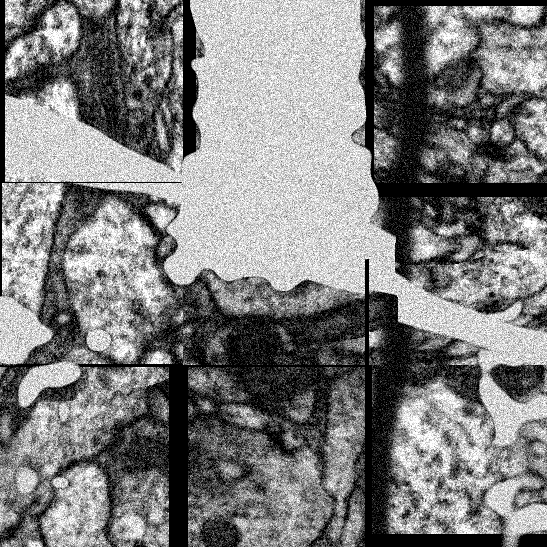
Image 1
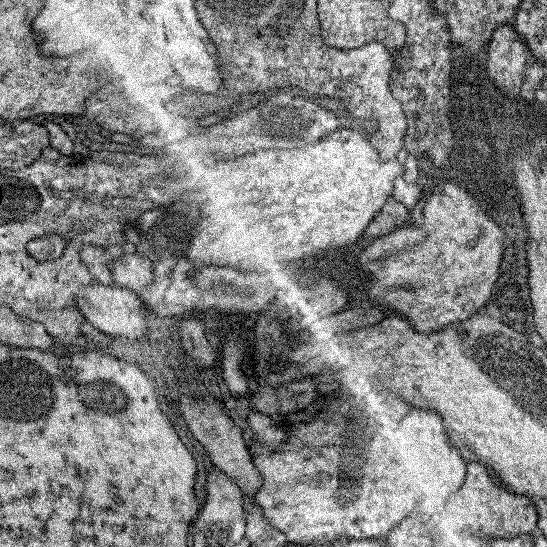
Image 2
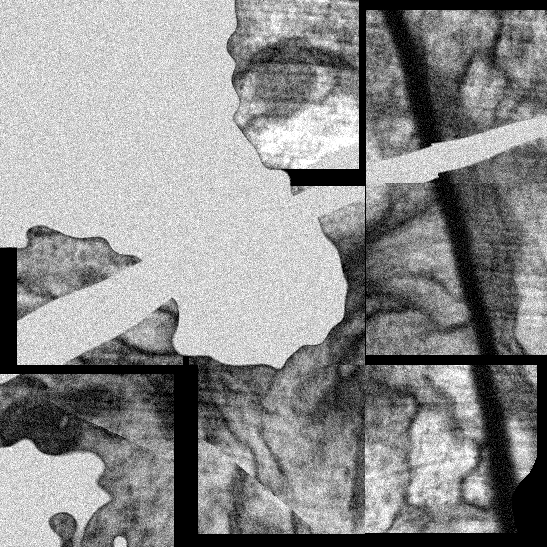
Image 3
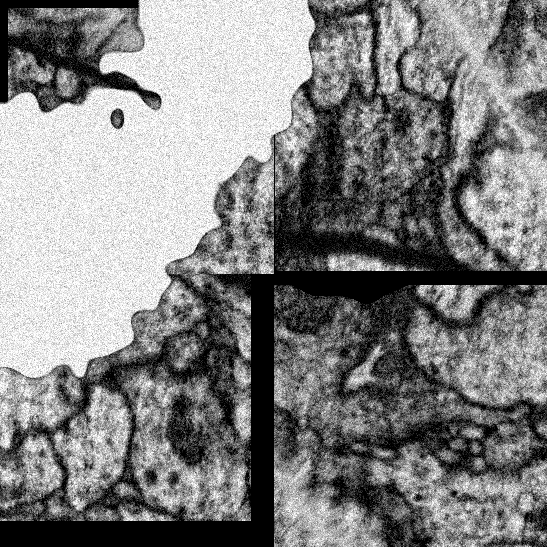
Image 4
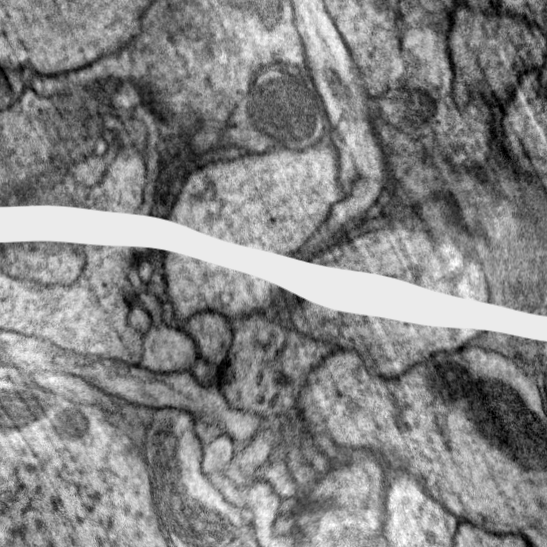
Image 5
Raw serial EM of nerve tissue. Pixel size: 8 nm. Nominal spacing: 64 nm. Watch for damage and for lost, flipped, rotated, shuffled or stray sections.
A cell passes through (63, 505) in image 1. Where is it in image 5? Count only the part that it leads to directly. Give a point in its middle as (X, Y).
(418, 530)

